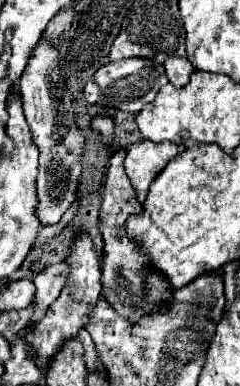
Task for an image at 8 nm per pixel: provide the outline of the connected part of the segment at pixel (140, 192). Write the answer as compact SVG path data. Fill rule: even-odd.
M141 140L127 148L125 172L131 180L131 186L139 202L145 202L149 184L167 166L167 162L173 160L181 152L183 148L179 148L177 144L171 144L171 142L155 144L151 140Z

